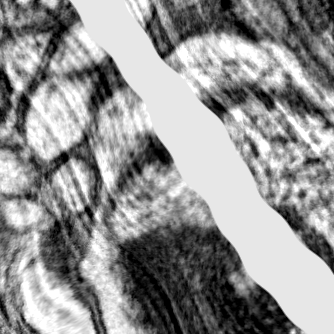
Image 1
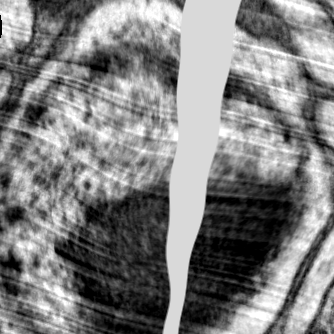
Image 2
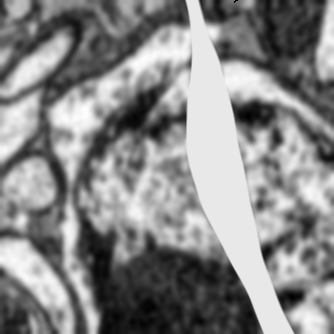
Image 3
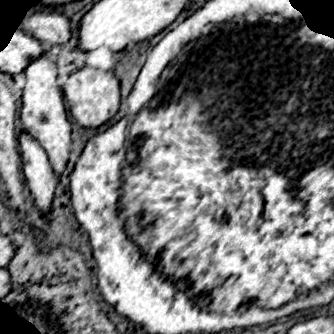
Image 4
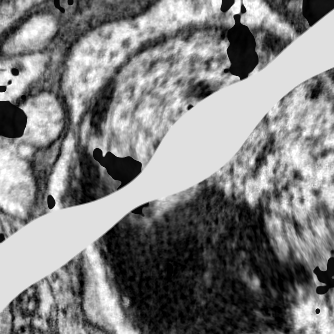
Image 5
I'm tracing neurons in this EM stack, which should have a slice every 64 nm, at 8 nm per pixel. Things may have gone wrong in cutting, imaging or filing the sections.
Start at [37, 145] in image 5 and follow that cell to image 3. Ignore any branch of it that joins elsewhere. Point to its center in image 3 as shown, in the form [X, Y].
[31, 185]

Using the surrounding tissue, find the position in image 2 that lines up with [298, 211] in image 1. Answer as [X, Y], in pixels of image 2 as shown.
[88, 203]

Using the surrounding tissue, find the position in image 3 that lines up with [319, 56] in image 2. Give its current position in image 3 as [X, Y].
[27, 112]

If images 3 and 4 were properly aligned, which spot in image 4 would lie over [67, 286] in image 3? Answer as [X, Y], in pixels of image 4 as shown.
[179, 21]

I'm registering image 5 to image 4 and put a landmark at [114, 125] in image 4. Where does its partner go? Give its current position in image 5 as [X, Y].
[72, 114]

